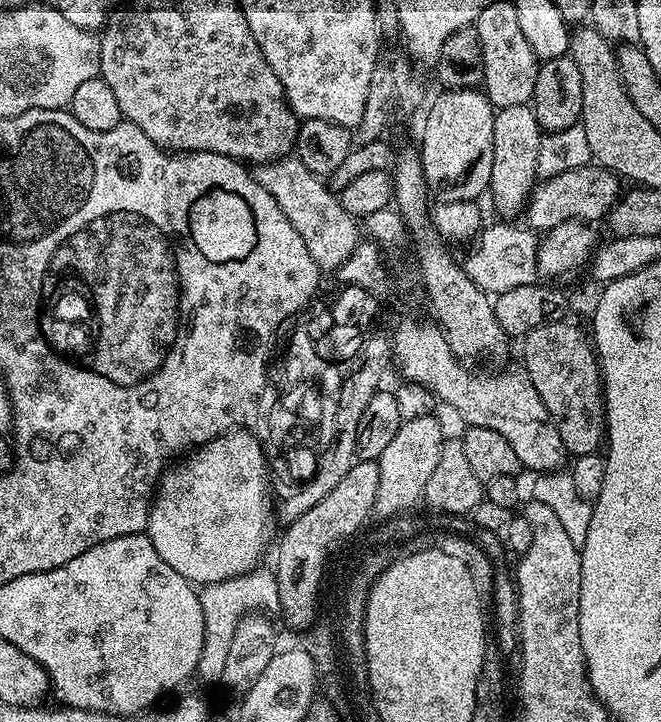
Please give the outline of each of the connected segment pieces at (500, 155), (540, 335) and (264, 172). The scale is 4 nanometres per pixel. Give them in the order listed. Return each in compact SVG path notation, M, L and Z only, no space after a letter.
M529 105L506 106L496 112L494 118L494 166L492 167L492 177L488 182L492 204L501 212L501 217L516 218L516 215L523 213L528 206L528 197L532 195L533 188L538 183L536 171L538 170L538 146L542 129L536 112Z
M568 323L547 324L530 330L522 340L522 367L530 382L534 382L542 406L550 410L550 418L554 426L558 426L558 438L562 438L565 453L575 458L601 451L606 440L606 413L604 382L593 341L584 337L582 329Z
M295 158L271 160L269 164L259 165L254 175L256 181L274 198L274 202L278 202L282 214L290 218L290 226L302 234L302 242L306 242L306 250L310 250L310 258L314 258L316 265L325 273L335 268L336 271L343 269L357 244L361 243L362 232L357 217L346 214L340 205L339 195Z

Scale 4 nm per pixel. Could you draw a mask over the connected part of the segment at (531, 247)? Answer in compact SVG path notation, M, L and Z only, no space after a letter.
M516 222L500 223L504 224L496 224L493 228L481 227L480 235L471 241L468 260L463 261L468 277L493 297L501 296L506 290L514 290L514 286L534 284L538 280L537 233L527 226L519 228Z

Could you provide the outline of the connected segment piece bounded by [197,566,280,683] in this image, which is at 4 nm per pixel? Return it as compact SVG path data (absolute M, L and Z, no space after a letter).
M257 566L245 575L220 583L205 585L200 591L199 601L203 616L203 656L199 659L197 675L206 682L218 682L222 679L224 666L230 645L234 640L236 626L248 613L274 614L279 611L278 582L273 567Z

